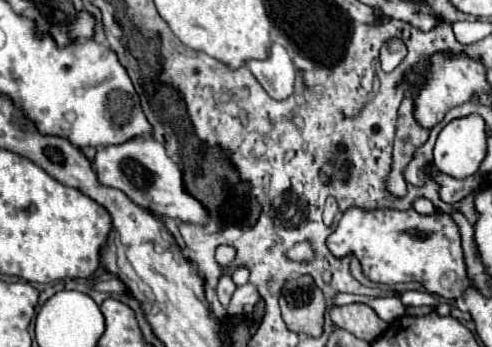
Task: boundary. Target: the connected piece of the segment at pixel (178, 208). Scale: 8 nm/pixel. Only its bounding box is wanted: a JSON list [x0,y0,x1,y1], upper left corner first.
[93,137,211,223]

